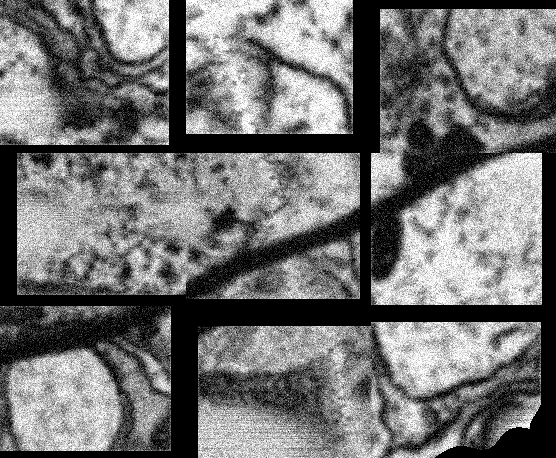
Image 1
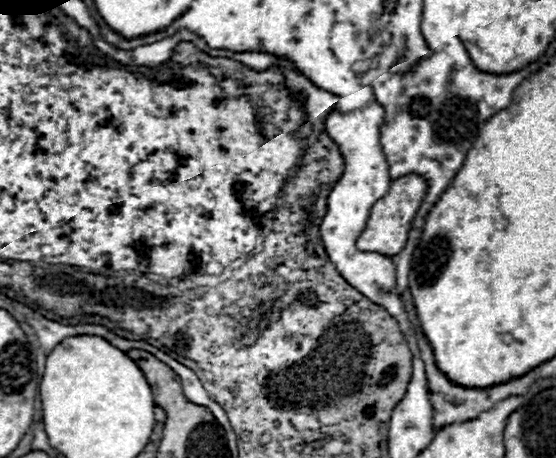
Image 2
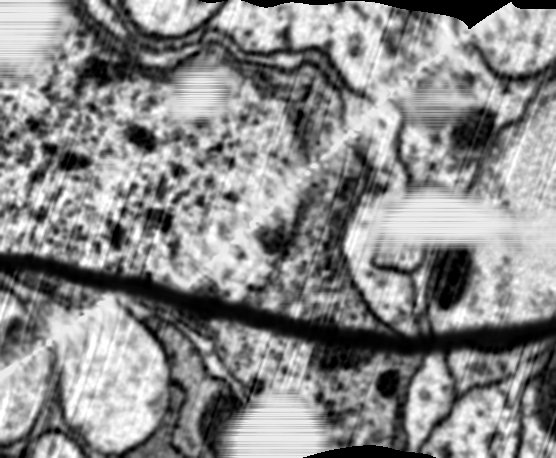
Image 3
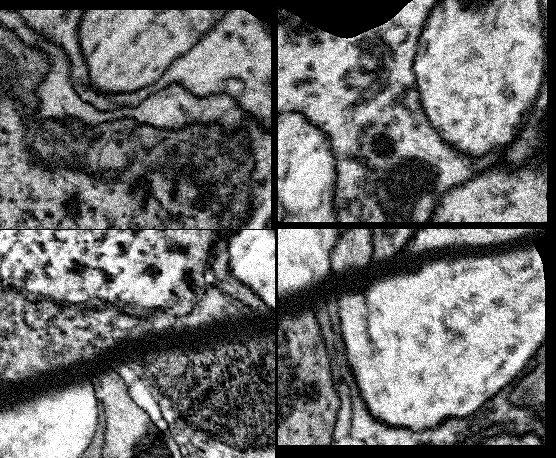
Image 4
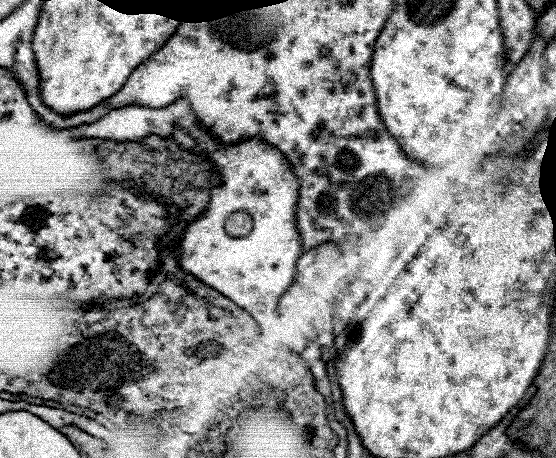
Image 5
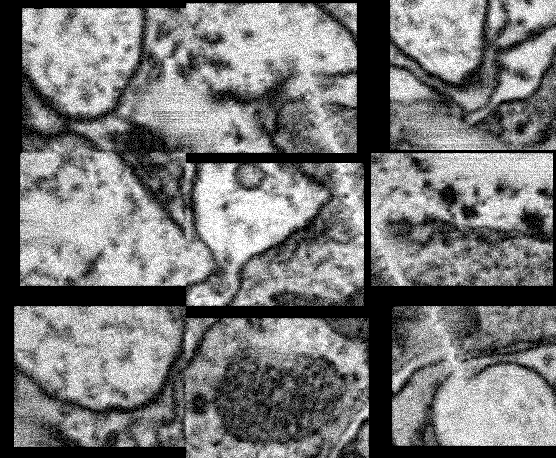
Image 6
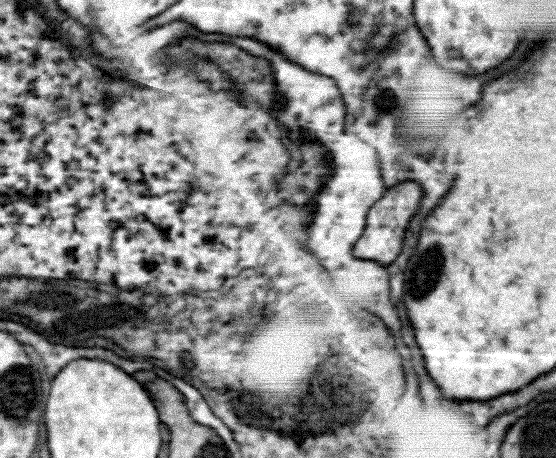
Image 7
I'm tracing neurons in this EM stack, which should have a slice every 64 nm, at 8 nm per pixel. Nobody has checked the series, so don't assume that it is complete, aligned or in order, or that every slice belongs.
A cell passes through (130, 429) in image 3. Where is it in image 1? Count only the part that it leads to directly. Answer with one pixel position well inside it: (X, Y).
(65, 409)

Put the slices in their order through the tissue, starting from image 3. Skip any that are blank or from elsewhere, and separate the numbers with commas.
3, 2, 7, 1, 4, 5, 6

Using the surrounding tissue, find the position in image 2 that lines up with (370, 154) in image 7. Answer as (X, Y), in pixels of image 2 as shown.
(372, 148)

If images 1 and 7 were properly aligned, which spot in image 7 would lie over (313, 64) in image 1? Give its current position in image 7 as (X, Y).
(307, 62)

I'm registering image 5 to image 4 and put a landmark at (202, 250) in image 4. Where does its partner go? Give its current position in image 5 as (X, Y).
(161, 252)

